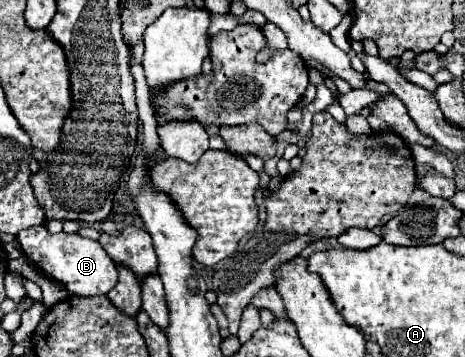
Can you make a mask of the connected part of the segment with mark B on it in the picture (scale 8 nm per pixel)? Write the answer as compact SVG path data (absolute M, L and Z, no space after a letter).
M46 226L26 228L16 236L16 240L20 242L24 254L30 258L34 268L48 274L52 280L64 284L70 296L90 298L90 296L108 294L118 282L116 264L108 258L108 254L96 240L88 240L82 238L80 234L66 234L66 232L52 234L46 230Z

